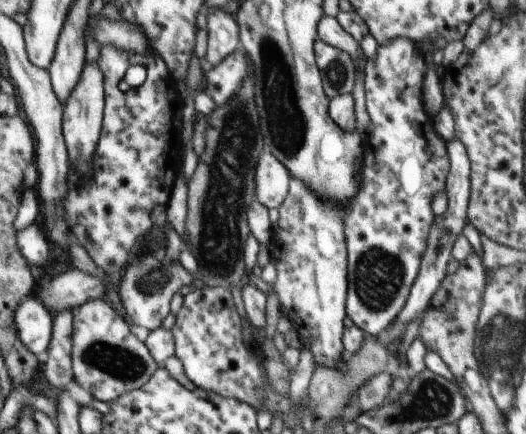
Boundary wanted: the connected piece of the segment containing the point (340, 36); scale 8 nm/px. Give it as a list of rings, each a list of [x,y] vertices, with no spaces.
[[[324,16],[324,18],[320,18],[318,24],[316,24],[316,32],[318,33],[318,39],[334,46],[334,48],[348,52],[348,56],[352,56],[352,60],[356,60],[356,66],[364,68],[366,58],[360,50],[361,42],[356,42],[355,38],[344,32],[344,29],[340,28],[340,24],[336,22],[334,17]]]

